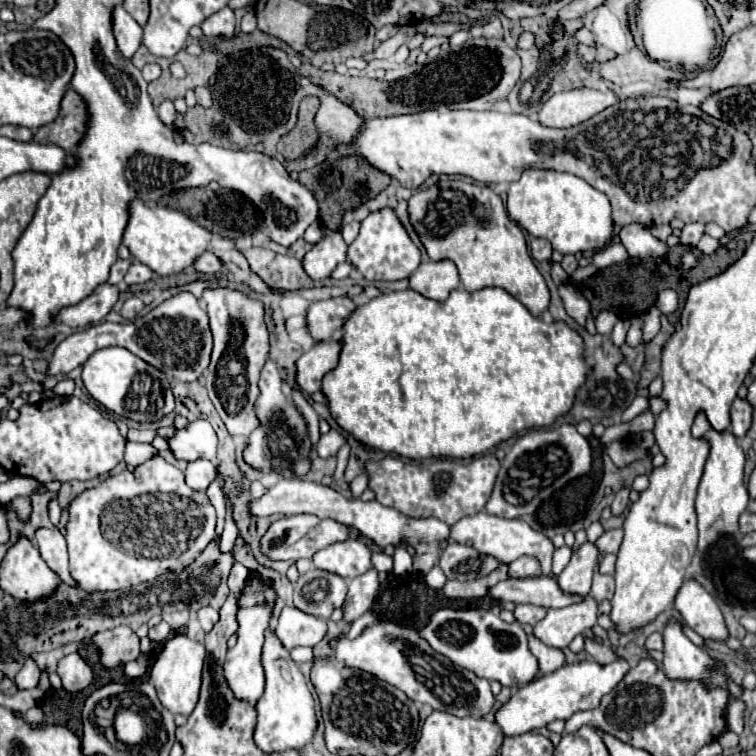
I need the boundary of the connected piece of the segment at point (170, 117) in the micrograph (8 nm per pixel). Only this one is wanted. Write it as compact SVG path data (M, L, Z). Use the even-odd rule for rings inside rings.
M163 100L161 106L157 108L157 112L165 124L169 124L169 127L174 128L173 122L175 120L176 110L171 100Z

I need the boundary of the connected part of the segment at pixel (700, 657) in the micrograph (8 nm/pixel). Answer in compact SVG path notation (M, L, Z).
M671 620L667 624L667 628L663 630L663 640L665 640L665 650L663 650L663 670L665 670L665 676L669 676L671 680L697 680L705 688L721 688L721 690L725 690L729 694L727 704L731 704L735 700L735 696L729 690L729 674L727 674L725 666L721 662L717 662L715 658L711 658L705 650L695 646L683 634L681 626L675 620Z

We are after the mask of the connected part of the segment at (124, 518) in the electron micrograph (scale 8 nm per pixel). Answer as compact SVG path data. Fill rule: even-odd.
M155 456L133 472L123 470L117 476L109 476L99 486L87 488L71 500L69 522L65 526L65 540L69 540L69 572L85 592L125 590L153 580L167 570L183 570L203 552L213 534L215 510L207 494L191 490L179 468L167 464L161 456Z

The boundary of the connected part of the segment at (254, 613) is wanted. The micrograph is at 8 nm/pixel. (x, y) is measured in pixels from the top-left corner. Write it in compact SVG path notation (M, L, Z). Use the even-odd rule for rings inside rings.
M251 574L251 584L249 588L245 588L239 596L239 630L237 630L237 644L233 648L229 648L227 652L227 662L223 664L223 672L225 672L225 680L231 688L231 692L237 696L237 700L249 702L255 706L255 702L259 700L259 696L263 694L263 686L265 686L265 676L263 676L263 666L261 666L261 648L263 648L263 632L265 626L269 626L269 616L271 616L271 604L275 600L273 590L265 588L255 574Z

